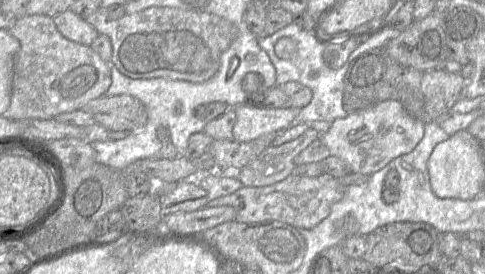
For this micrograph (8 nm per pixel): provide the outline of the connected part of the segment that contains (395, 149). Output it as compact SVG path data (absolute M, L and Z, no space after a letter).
M387 100L335 119L319 139L330 154L345 161L352 172L370 176L393 159L412 151L424 135L424 126L425 122L410 115L401 103Z

